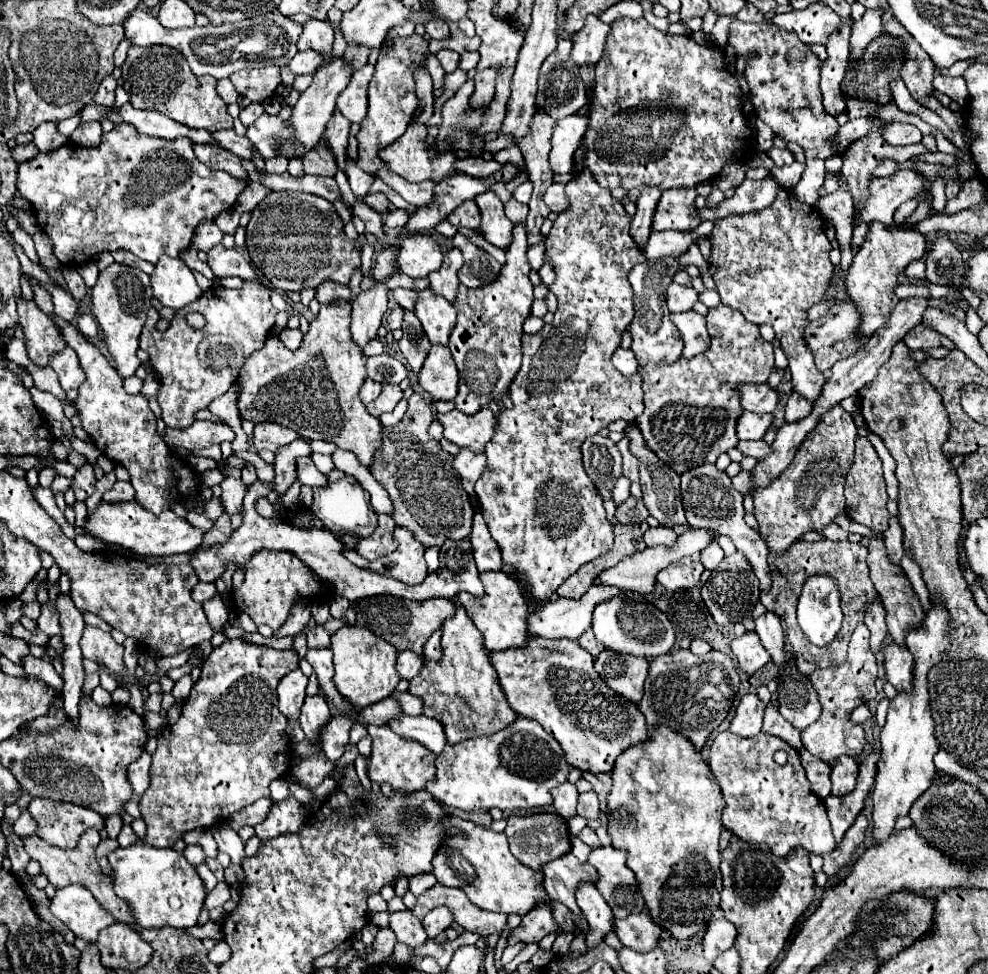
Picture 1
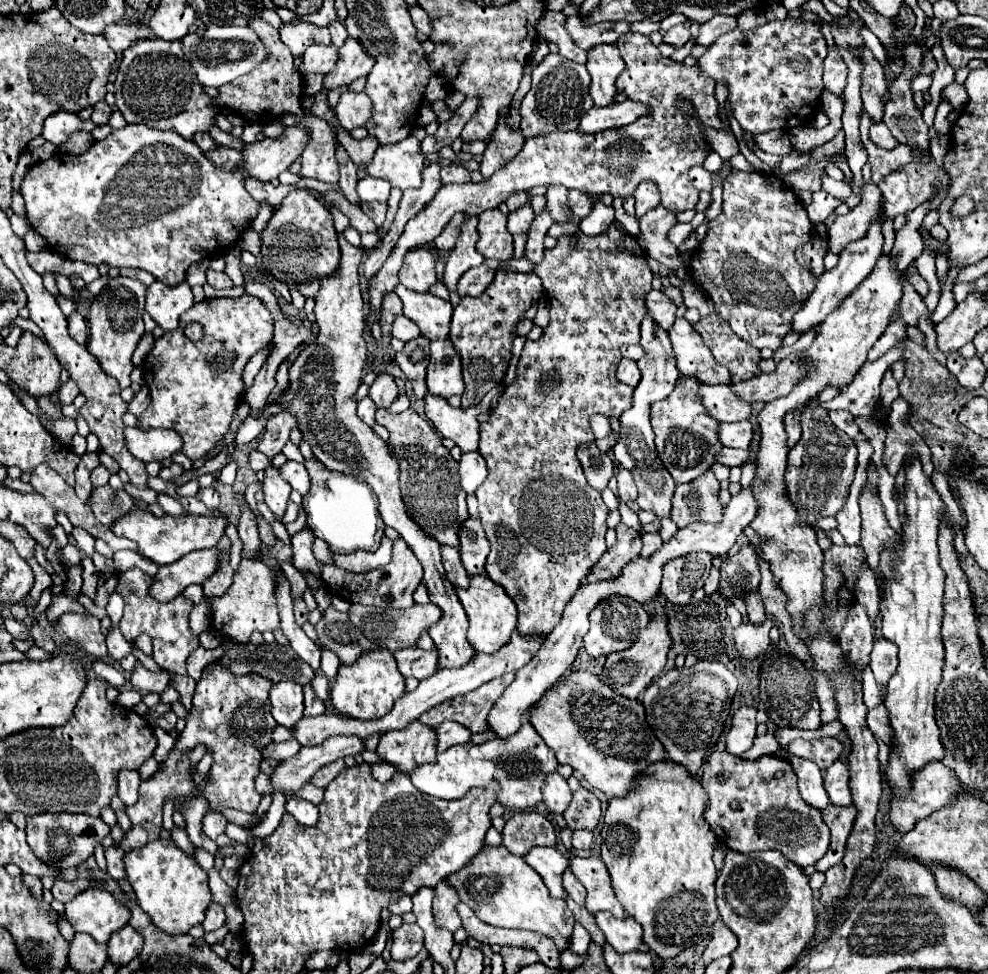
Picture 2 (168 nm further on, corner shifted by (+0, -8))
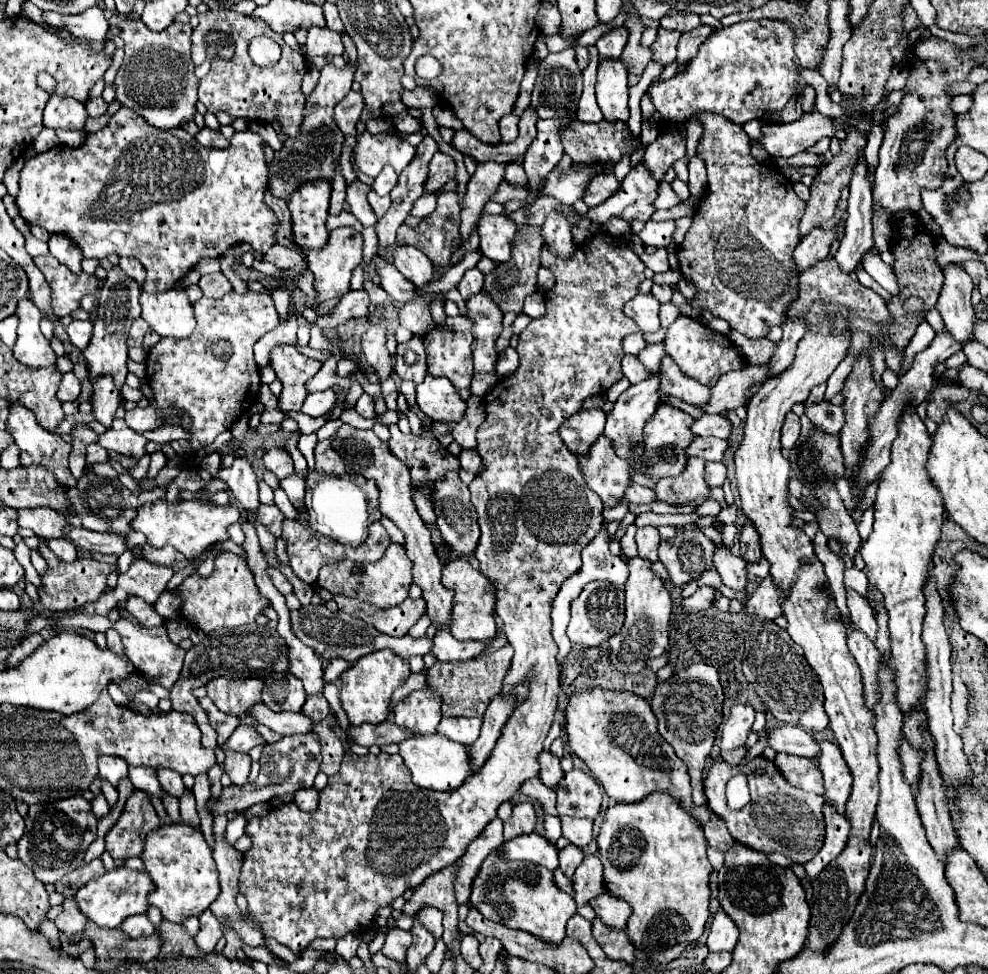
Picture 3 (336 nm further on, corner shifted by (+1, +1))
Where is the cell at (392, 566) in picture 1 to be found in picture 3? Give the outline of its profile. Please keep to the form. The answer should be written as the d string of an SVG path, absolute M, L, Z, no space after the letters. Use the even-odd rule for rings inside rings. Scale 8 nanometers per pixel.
M390 543L386 555L376 563L356 563L356 561L340 561L330 563L320 569L318 585L328 589L334 595L356 597L366 603L372 603L380 609L388 609L400 605L408 597L408 589L412 585L412 561L408 559L404 547L400 543Z

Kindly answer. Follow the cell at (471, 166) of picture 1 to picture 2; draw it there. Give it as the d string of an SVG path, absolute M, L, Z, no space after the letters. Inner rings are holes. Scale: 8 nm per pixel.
M449 162L441 168L441 182L443 184L463 184L463 182L471 182L471 176L465 166Z

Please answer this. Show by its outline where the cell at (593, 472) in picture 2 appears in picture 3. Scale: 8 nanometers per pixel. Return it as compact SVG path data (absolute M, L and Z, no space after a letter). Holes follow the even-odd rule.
M590 409L580 411L572 415L564 425L560 425L560 437L568 445L568 449L576 455L588 457L590 447L598 441L598 437L604 433L606 415L602 409Z

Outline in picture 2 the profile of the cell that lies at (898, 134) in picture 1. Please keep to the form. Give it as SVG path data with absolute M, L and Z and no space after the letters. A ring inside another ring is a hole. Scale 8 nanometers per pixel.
M883 122L871 124L871 128L869 128L869 140L871 140L875 146L885 148L885 150L897 148L897 140L891 136L889 128L887 128Z

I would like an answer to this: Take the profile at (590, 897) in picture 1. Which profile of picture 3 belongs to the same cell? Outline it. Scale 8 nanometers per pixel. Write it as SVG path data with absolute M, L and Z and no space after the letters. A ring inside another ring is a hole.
M568 845L568 847L560 849L558 857L560 857L560 869L562 869L562 871L564 871L564 875L570 879L570 877L574 875L576 867L580 865L580 861L582 861L584 853L582 853L578 847L574 847L574 845Z

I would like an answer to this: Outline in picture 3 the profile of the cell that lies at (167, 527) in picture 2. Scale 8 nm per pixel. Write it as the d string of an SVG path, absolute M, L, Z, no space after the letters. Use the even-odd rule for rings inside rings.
M200 499L180 501L180 503L166 503L158 501L154 505L142 505L138 507L138 515L130 523L134 531L140 531L146 535L146 543L152 547L174 547L178 553L186 555L188 559L198 557L202 551L206 551L212 543L228 539L228 525L240 521L240 509L236 505L216 505L216 503L204 503Z

